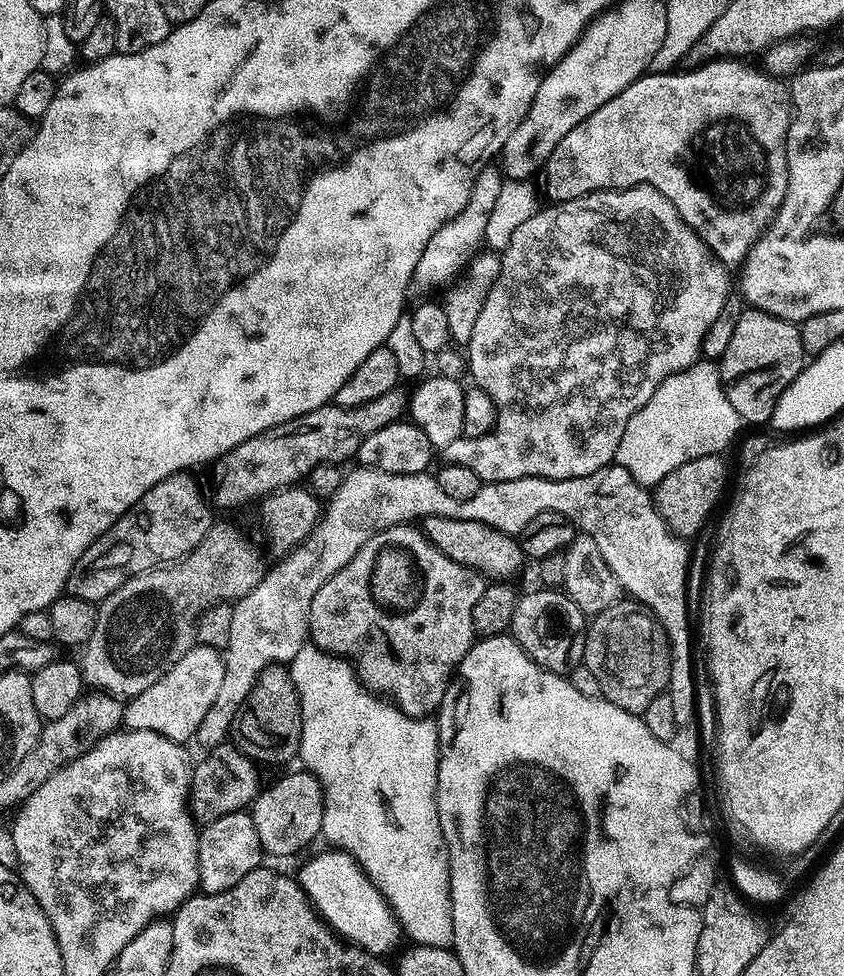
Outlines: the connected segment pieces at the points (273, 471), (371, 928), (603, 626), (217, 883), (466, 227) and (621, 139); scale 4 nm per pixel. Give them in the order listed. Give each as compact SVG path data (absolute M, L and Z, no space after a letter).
M399 387L391 388L386 394L382 394L382 398L376 398L374 402L363 404L363 406L358 408L340 408L335 404L335 402L329 402L324 404L318 410L310 410L310 414L302 414L298 418L293 420L287 420L282 422L278 426L273 428L268 428L262 434L258 434L254 438L246 438L246 442L242 442L238 446L234 446L234 450L230 450L224 456L220 457L218 460L212 461L210 467L207 469L208 472L208 490L206 486L206 496L210 501L211 507L213 509L219 510L219 508L240 508L243 504L248 504L253 500L253 502L259 501L261 498L271 495L274 492L279 491L287 486L295 485L297 482L303 481L310 474L310 470L314 470L314 466L319 464L340 464L345 462L344 460L352 460L356 455L356 451L362 446L362 442L366 442L366 438L370 438L370 434L374 434L374 430L382 430L382 426L387 424L397 423L401 419L400 415L405 415L406 412L406 396L400 393L401 389Z
M327 850L312 856L300 868L298 883L321 920L349 944L363 948L370 956L387 957L388 914L391 906L370 882L360 864L349 852Z
M621 598L614 606L602 610L597 616L591 617L582 637L584 648L583 667L598 678L600 696L609 700L627 712L643 714L646 706L654 702L654 698L665 695L672 669L672 648L668 645L668 635L659 620L644 605L631 598Z
M247 811L226 814L214 822L203 825L198 832L199 891L201 893L218 894L238 886L238 882L242 882L242 878L246 878L246 874L250 874L255 868L261 867L262 860L260 860L260 856L262 857L262 849L258 842L258 830L254 830L254 822Z
M496 166L483 168L474 182L474 190L470 192L470 202L463 207L462 214L453 220L447 220L439 230L426 242L426 250L422 250L422 258L418 258L418 266L414 266L411 287L420 292L428 292L431 288L440 288L443 284L451 285L460 271L467 269L476 259L485 243L486 222L497 204L505 178L501 169Z
M717 58L699 66L689 67L689 72L673 70L638 77L633 84L626 86L616 97L610 98L604 106L590 114L588 120L580 122L574 130L570 130L570 134L566 134L566 138L555 146L554 152L550 154L542 169L544 192L549 196L547 199L553 204L561 204L567 200L589 196L591 192L635 188L638 184L648 184L669 200L674 210L678 210L681 218L699 234L702 242L723 264L743 265L761 234L772 225L772 219L780 213L780 207L788 193L788 127L792 121L789 89L785 85L783 88L780 85L783 83L771 72L761 70L759 67L756 69L754 65L748 63L752 62L744 58Z

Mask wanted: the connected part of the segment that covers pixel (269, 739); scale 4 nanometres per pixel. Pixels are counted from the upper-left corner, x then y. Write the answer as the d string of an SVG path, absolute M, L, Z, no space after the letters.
M283 663L272 664L258 674L256 685L238 713L239 728L241 742L238 747L257 765L284 764L297 759L302 738L302 706L291 671Z

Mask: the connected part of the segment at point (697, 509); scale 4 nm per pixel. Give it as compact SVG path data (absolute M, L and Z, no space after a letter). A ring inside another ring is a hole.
M720 454L694 458L682 466L678 466L678 470L672 470L670 474L666 474L666 478L662 478L662 482L655 485L654 499L658 514L668 523L668 529L677 536L689 538L688 536L698 535L703 530L704 523L711 518L712 511L715 510L716 503L723 498L724 487L728 484L728 468L724 465L724 458Z

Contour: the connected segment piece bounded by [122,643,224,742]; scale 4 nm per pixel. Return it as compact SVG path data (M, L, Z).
M197 643L154 686L146 686L142 694L131 697L124 704L125 729L156 732L167 740L177 742L191 741L195 737L199 723L206 717L219 692L224 677L224 657L217 649Z

